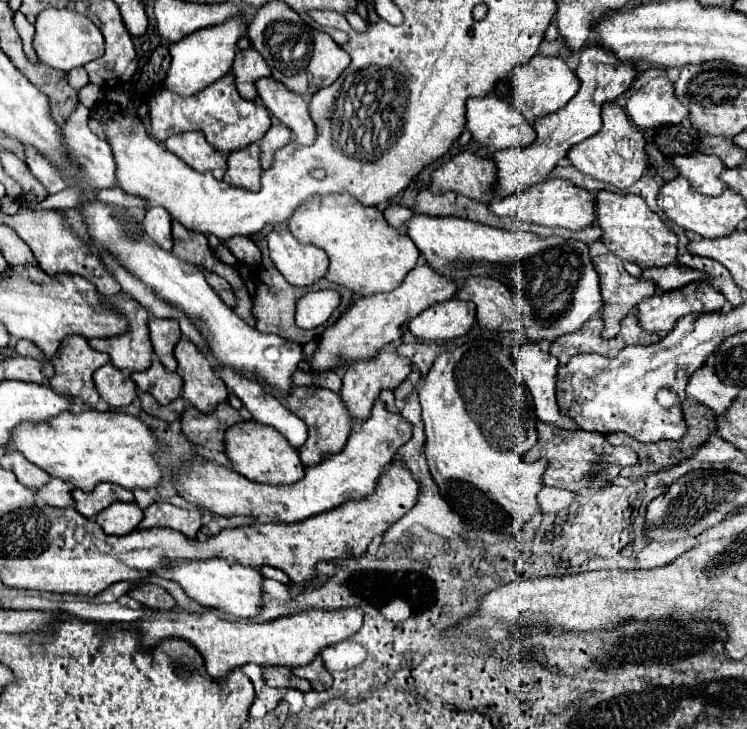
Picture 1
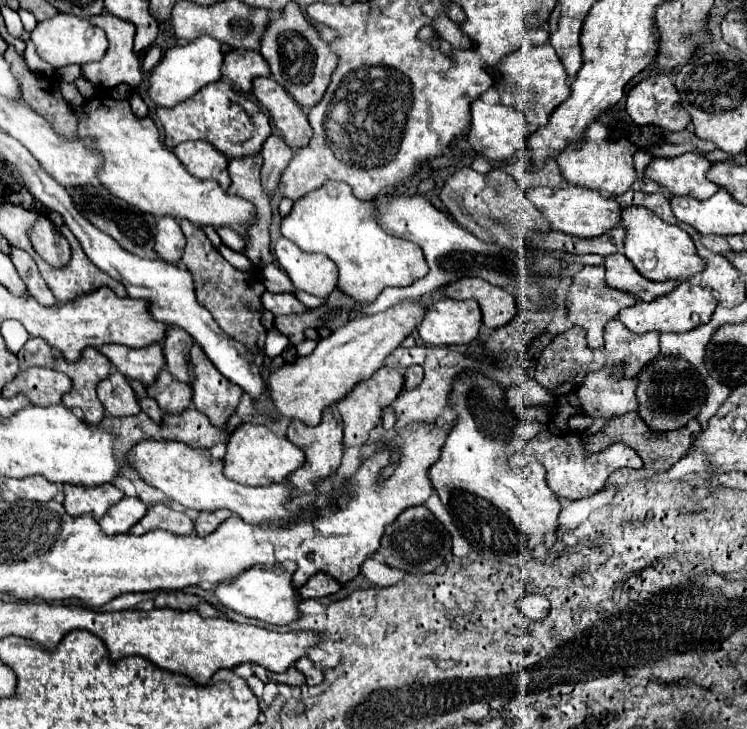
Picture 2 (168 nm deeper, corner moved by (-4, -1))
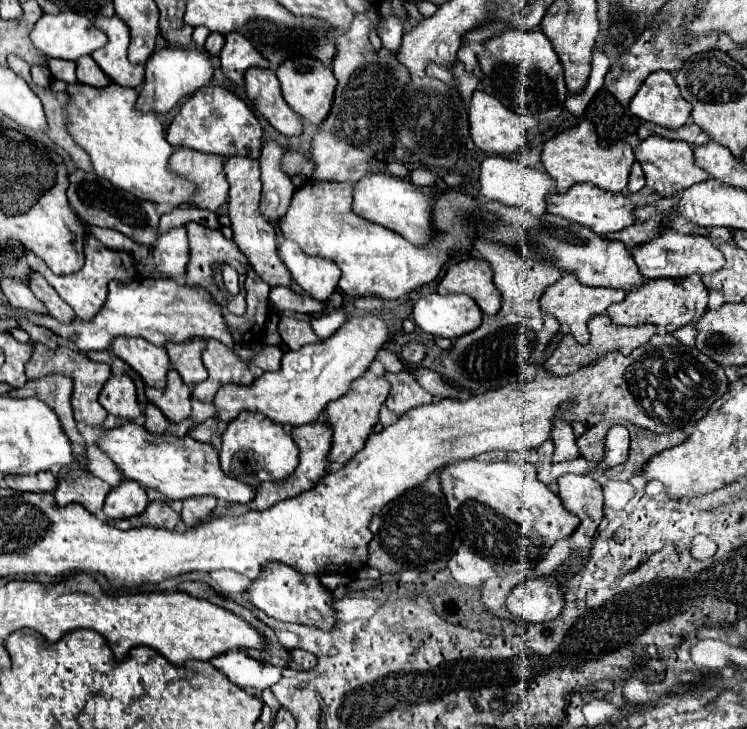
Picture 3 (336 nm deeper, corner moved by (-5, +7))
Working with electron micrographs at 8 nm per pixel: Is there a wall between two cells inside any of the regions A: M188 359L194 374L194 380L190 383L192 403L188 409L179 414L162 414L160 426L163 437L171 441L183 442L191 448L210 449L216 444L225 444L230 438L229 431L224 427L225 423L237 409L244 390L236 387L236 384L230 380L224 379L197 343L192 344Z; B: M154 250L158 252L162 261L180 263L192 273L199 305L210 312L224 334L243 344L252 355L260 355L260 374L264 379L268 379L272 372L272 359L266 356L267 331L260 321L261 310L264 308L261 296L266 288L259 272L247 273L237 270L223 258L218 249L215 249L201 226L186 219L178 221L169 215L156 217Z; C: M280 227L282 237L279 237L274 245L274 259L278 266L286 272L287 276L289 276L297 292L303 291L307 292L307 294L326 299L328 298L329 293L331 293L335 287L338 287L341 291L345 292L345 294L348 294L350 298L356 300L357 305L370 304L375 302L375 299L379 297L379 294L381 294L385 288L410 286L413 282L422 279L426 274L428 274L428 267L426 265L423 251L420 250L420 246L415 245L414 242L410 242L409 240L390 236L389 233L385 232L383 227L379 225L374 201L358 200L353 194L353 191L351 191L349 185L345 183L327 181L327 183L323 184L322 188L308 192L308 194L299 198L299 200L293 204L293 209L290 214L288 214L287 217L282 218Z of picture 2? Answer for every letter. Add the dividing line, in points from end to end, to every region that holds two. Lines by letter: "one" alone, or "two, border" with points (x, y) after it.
A: two, border (191, 406), (200, 411), (214, 425), (223, 427)
B: two, border (179, 221), (180, 230), (185, 239), (180, 262)
C: two, border (282, 237), (290, 239), (305, 251), (324, 253), (337, 269), (337, 286)

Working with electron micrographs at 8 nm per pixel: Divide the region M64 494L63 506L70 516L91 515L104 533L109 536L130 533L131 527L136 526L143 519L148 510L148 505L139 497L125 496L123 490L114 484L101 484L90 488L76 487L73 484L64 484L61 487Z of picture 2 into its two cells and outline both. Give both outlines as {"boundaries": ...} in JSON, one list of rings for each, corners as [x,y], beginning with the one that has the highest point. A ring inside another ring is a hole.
{"boundaries":[[[[64,484],[61,487],[64,494],[63,506],[70,516],[91,515],[98,521],[107,514],[111,506],[120,502],[125,496],[123,490],[114,484],[101,484],[90,488],[76,487]]],[[[124,496],[109,508],[107,514],[98,520],[98,524],[109,536],[130,533],[131,527],[143,519],[148,507],[139,497]]]]}

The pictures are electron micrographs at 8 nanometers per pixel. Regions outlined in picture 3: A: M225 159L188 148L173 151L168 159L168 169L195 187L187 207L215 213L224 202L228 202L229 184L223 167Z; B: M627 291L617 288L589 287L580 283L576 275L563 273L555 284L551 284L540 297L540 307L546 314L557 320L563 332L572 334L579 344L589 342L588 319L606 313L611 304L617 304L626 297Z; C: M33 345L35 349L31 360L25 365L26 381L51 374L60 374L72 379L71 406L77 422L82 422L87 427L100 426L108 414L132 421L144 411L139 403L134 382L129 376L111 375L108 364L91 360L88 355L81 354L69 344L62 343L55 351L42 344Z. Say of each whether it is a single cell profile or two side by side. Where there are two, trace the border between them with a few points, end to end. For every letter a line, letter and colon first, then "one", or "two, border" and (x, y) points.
A: one
B: one
C: two, border (110, 374), (103, 383), (98, 395), (99, 403), (108, 413)

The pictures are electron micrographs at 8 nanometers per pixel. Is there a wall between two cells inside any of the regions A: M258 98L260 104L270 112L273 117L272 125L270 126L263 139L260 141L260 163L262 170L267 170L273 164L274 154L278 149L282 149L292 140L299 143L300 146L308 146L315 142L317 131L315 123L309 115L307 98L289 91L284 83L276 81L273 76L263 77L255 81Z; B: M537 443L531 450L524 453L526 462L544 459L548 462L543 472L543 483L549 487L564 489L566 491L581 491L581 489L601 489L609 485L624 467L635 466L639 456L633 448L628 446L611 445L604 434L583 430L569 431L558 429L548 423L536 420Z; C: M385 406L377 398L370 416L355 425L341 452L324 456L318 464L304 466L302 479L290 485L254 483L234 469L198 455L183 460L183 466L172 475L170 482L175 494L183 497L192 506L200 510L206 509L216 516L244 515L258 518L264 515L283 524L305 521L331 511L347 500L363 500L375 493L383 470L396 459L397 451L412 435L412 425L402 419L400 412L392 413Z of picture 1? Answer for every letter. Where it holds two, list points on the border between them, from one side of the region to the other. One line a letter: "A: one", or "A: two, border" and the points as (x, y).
A: two, border (274, 120), (284, 124), (290, 130), (293, 139)
B: one
C: one

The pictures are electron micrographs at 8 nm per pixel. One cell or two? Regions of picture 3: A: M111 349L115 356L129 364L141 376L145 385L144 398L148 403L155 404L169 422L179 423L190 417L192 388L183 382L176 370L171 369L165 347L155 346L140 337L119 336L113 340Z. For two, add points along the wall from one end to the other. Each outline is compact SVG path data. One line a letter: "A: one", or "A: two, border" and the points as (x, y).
A: two, border (171, 369), (167, 372), (166, 382), (163, 387), (145, 387)

